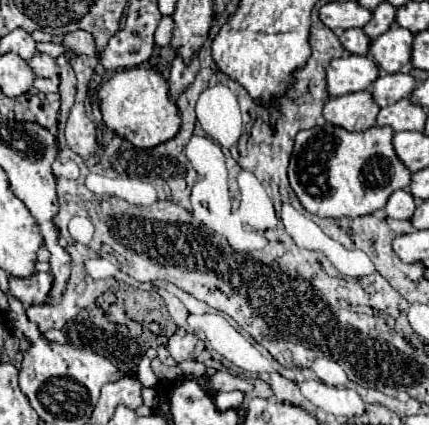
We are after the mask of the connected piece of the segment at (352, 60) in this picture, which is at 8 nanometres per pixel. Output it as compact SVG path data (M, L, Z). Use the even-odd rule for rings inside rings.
M346 53L328 65L326 79L330 97L364 91L378 79L378 65L368 55Z

